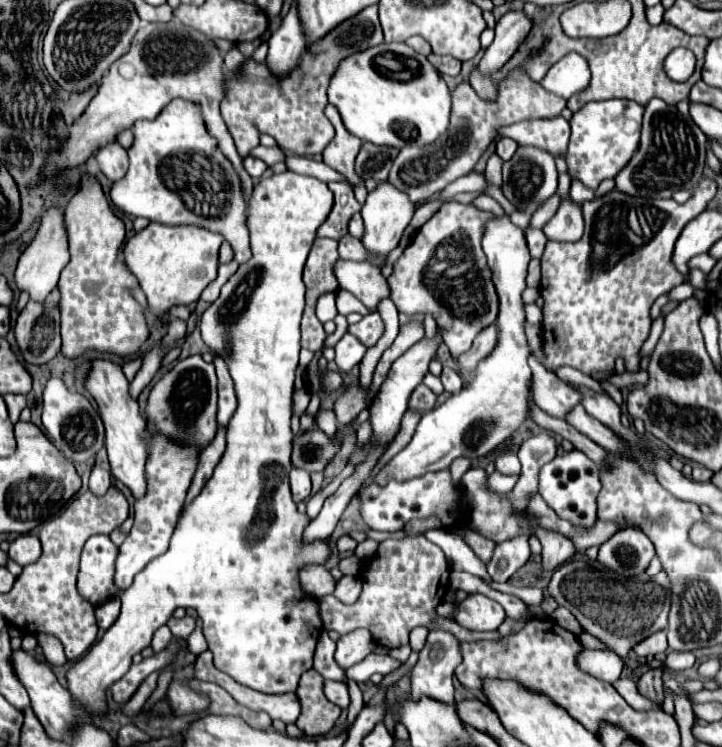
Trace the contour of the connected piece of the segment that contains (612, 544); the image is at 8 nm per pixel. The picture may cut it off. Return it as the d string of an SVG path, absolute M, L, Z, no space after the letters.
M626 528L608 538L598 552L598 562L622 576L644 574L654 558L654 544L638 528Z

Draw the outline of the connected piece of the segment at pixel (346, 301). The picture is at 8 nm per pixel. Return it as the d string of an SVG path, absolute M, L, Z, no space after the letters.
M338 290L338 294L336 294L336 306L338 306L338 312L344 314L344 316L348 316L352 312L358 312L358 314L364 316L364 314L370 312L354 294L350 294L346 290Z

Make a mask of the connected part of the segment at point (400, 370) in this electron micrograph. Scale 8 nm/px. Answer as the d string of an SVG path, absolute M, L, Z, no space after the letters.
M436 328L436 336L434 338L422 338L420 342L416 342L414 346L410 346L390 368L380 392L376 394L370 412L372 412L372 428L374 428L374 436L372 438L380 438L380 440L392 440L400 428L400 420L408 408L408 398L414 392L414 388L422 382L422 376L428 372L428 364L430 360L436 356L436 350L442 342L442 328Z

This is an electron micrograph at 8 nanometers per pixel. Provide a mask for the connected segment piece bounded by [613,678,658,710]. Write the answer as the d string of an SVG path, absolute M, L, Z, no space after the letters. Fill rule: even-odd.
M630 678L616 680L613 686L618 690L618 694L624 696L624 700L626 700L630 706L634 706L636 710L654 710L654 708L658 708L658 706L654 706L650 700L646 700L646 698L638 692L636 682L630 680Z

